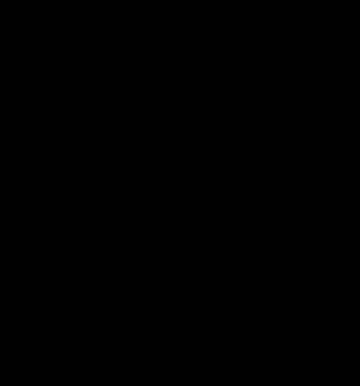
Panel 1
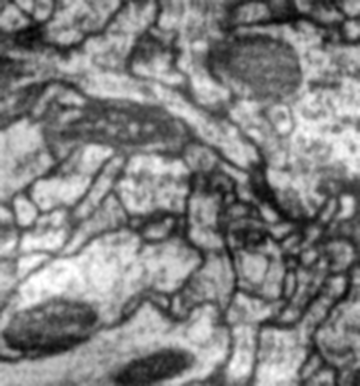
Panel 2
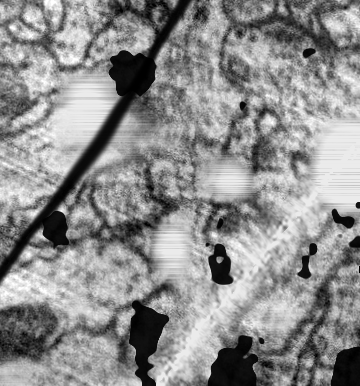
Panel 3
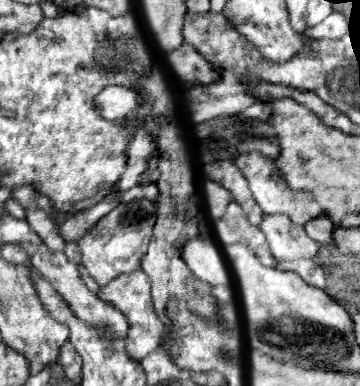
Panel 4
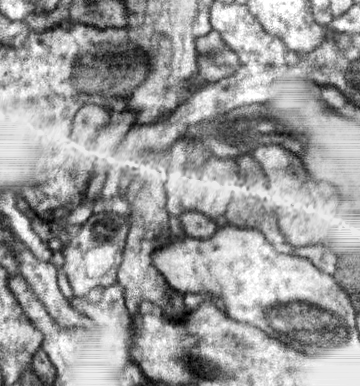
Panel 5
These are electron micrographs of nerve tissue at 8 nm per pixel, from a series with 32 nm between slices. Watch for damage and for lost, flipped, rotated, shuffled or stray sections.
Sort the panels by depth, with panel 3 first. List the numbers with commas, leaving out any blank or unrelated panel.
3, 4, 5, 2

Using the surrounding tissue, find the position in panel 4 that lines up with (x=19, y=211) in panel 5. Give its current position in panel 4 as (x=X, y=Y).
(x=36, y=204)

